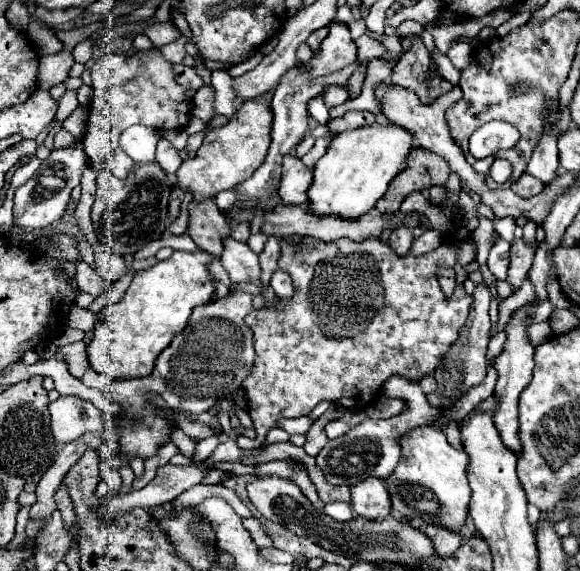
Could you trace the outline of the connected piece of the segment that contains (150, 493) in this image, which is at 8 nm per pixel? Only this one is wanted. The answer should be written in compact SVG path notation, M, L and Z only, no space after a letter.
M164 465L158 469L156 477L142 489L128 495L114 495L106 501L106 511L128 511L132 507L164 505L174 501L186 489L198 485L206 475L206 467L200 465Z

